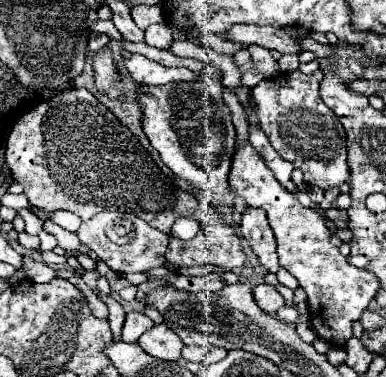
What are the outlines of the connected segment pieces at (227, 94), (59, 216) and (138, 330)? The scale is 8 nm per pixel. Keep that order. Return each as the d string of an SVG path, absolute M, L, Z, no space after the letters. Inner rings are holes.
M228 88L222 89L223 99L232 113L232 122L237 133L237 143L249 142L249 129L245 111L238 98Z
M54 211L54 213L48 213L52 217L54 223L58 223L60 227L68 229L68 231L76 231L76 227L80 225L80 217L78 215L72 215L68 211Z
M128 313L126 321L124 321L124 329L122 329L122 341L126 343L138 343L138 339L150 331L154 327L152 319L148 319L144 313Z

